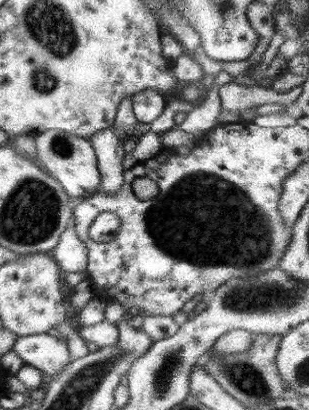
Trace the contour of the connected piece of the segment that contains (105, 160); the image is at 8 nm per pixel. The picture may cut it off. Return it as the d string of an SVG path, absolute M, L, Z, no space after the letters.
M113 127L104 128L103 130L92 134L88 139L91 141L98 160L100 188L106 193L117 192L124 183L125 168L123 166L123 161L126 152L124 151L123 140L115 134L115 129L113 129Z

